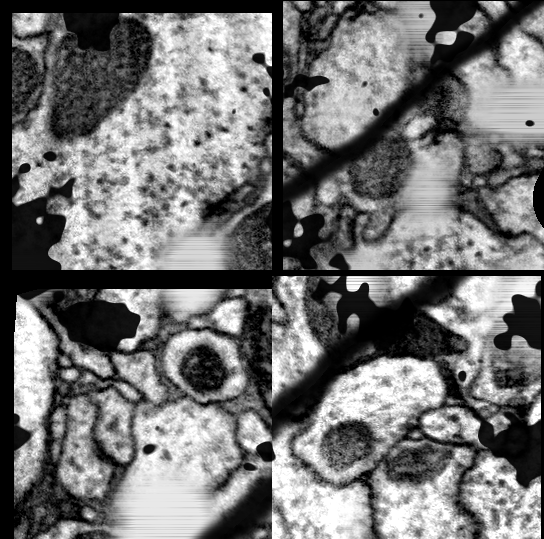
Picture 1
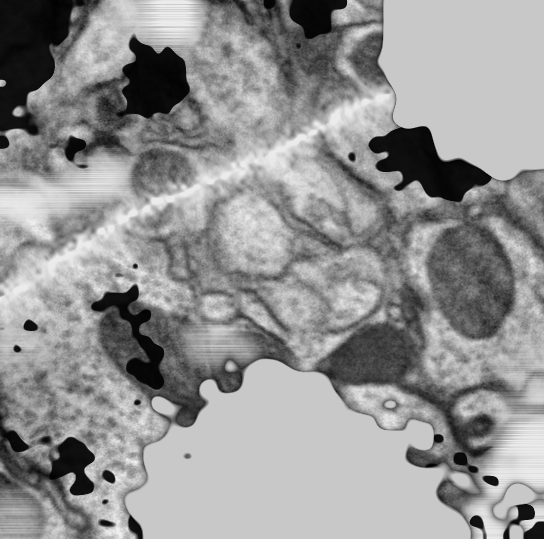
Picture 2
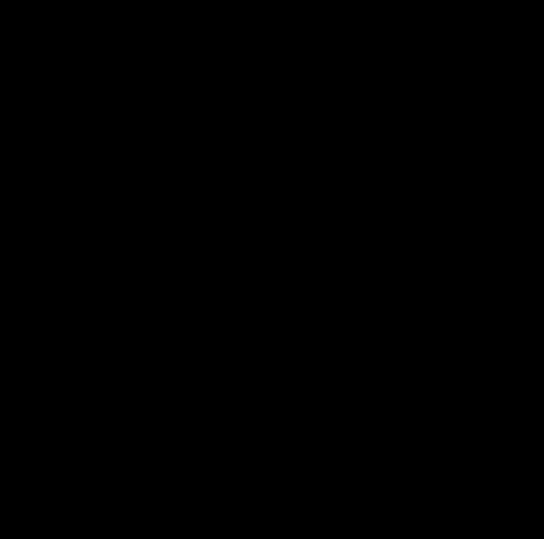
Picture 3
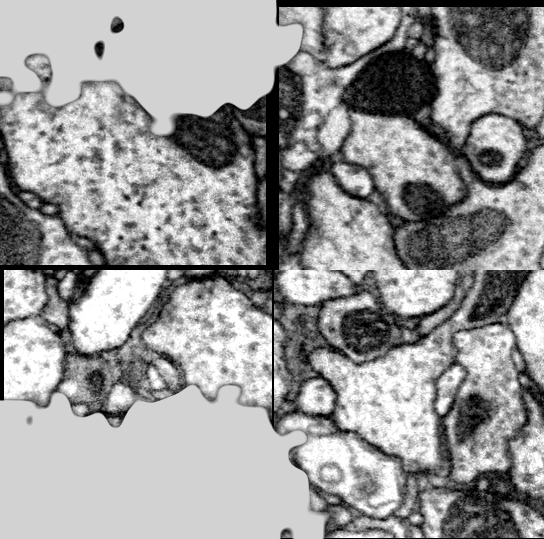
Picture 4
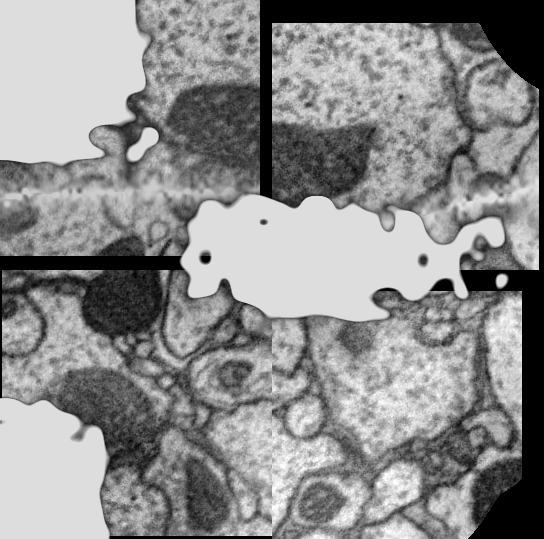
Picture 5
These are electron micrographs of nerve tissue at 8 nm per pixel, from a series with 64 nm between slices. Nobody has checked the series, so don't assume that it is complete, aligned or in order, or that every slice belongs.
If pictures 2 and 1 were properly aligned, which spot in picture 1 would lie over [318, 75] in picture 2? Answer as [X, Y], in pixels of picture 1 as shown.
[269, 391]

